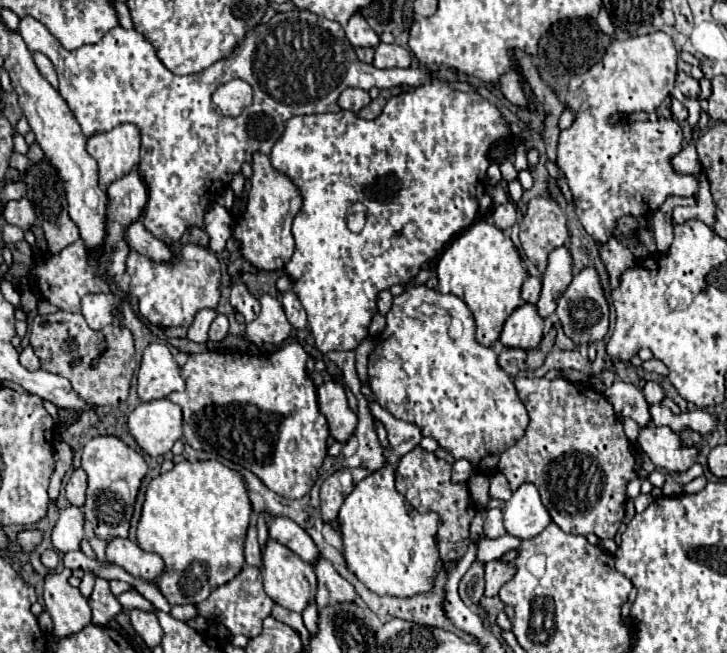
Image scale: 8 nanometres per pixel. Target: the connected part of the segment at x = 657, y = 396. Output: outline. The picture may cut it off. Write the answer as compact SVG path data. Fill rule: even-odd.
M646 382L642 392L644 392L644 398L646 398L648 404L658 404L658 402L664 400L664 392L656 382Z

